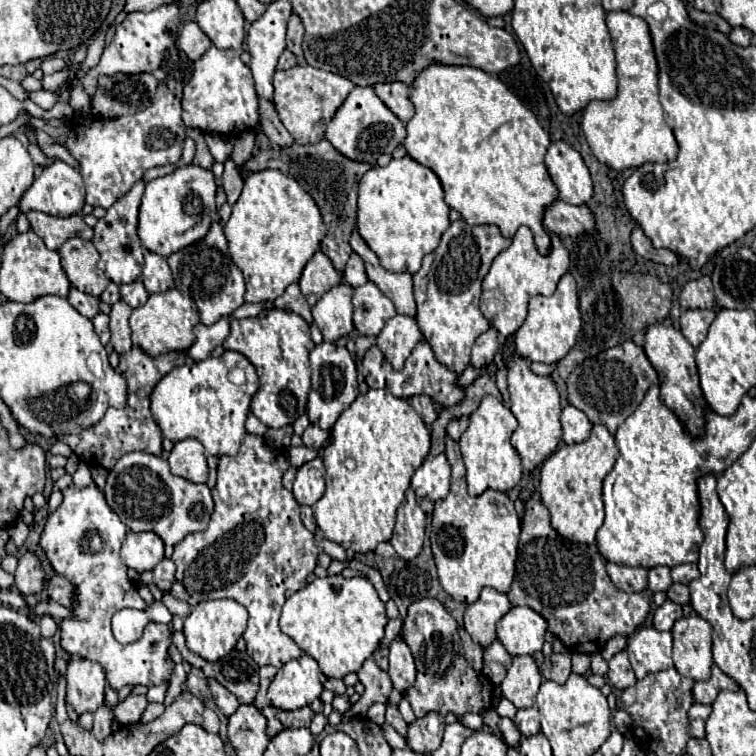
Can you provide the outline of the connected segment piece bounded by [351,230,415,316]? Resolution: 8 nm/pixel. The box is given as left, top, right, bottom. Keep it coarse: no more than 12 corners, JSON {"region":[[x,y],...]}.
{"region":[[357,234],[351,248],[397,314],[415,316],[411,274],[387,272]]}

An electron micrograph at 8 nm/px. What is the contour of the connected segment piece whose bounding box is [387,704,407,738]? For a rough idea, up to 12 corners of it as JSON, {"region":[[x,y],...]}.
{"region":[[387,704],[387,724],[405,738],[403,722],[397,706]]}

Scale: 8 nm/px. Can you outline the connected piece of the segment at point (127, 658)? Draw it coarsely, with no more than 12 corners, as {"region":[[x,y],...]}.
{"region":[[95,484],[65,488],[41,548],[75,588],[61,648],[113,690],[169,682],[165,624],[133,644],[111,618],[145,608],[127,526]]}

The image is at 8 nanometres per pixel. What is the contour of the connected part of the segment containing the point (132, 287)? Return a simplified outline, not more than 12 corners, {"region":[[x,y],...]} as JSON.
{"region":[[139,280],[121,286],[121,300],[131,308],[149,298]]}

